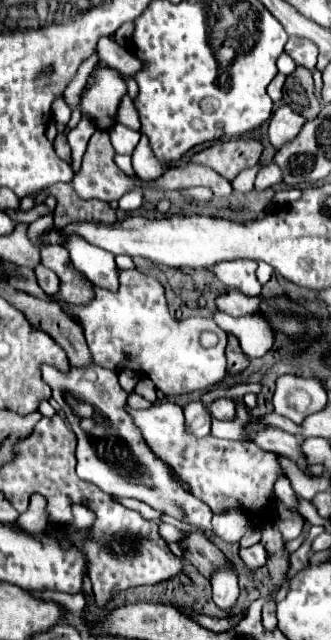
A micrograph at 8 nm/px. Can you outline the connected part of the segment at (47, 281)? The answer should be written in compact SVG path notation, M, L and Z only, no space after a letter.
M40 264L35 268L35 274L38 284L44 290L44 292L54 295L59 291L60 280L52 270Z

